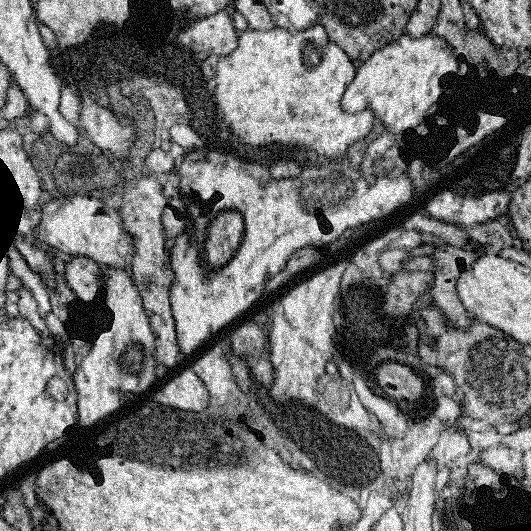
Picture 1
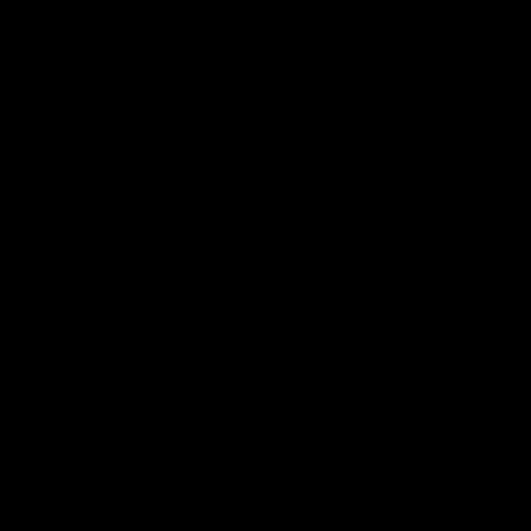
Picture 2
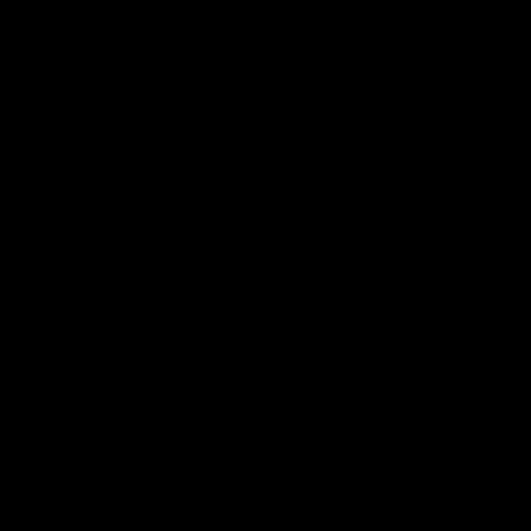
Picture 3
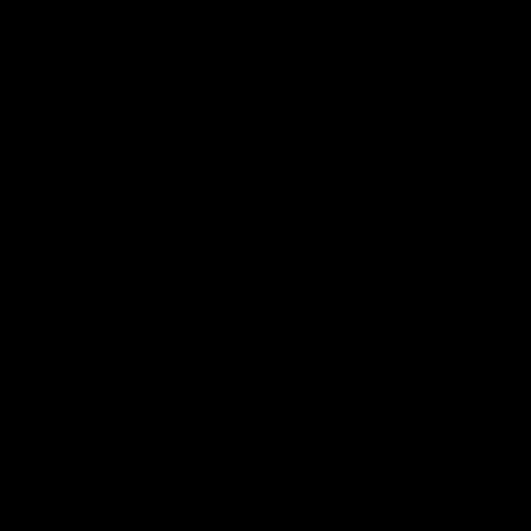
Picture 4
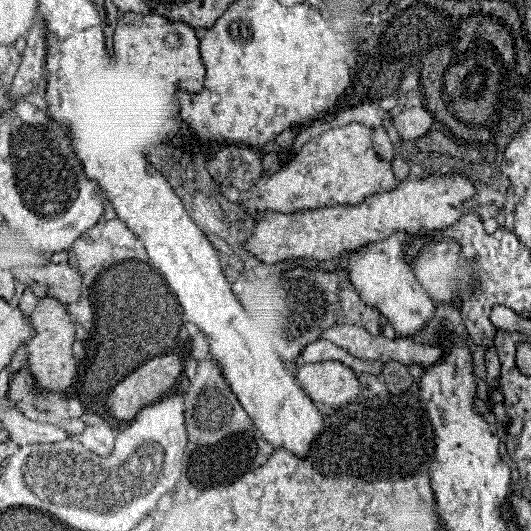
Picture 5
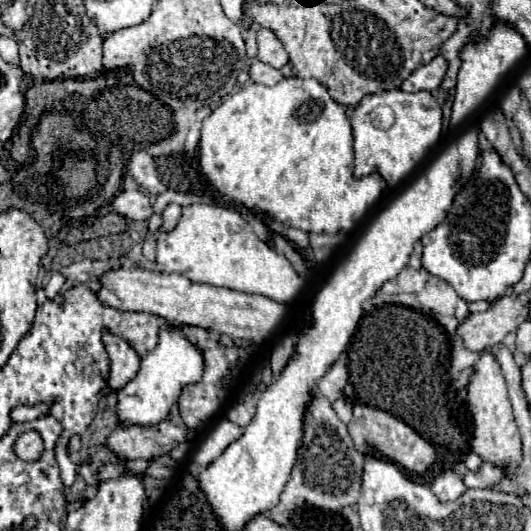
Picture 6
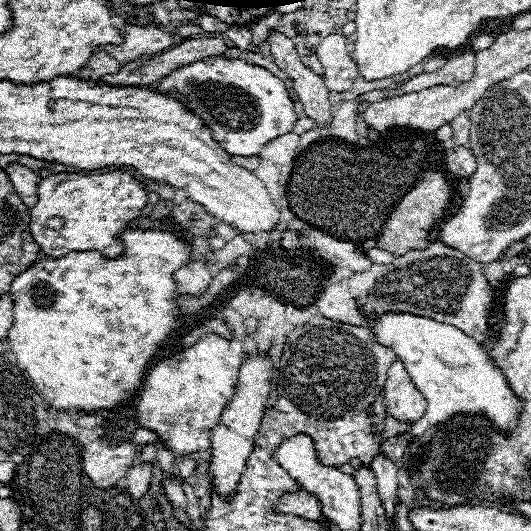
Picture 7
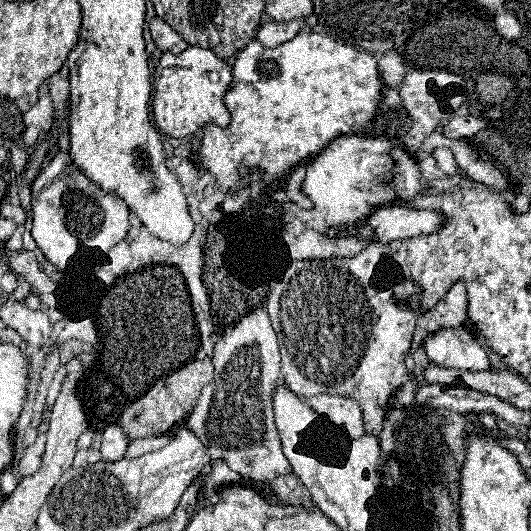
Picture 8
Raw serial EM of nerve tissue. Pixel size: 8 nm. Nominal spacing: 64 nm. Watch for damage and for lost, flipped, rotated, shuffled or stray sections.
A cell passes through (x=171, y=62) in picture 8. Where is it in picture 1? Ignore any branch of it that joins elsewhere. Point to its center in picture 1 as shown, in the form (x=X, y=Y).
(x=403, y=82)

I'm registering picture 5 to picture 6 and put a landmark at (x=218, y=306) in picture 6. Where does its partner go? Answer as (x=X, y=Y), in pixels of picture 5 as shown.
(x=341, y=222)

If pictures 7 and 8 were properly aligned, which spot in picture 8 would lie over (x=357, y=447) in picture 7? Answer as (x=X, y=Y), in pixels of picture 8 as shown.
(x=393, y=365)

